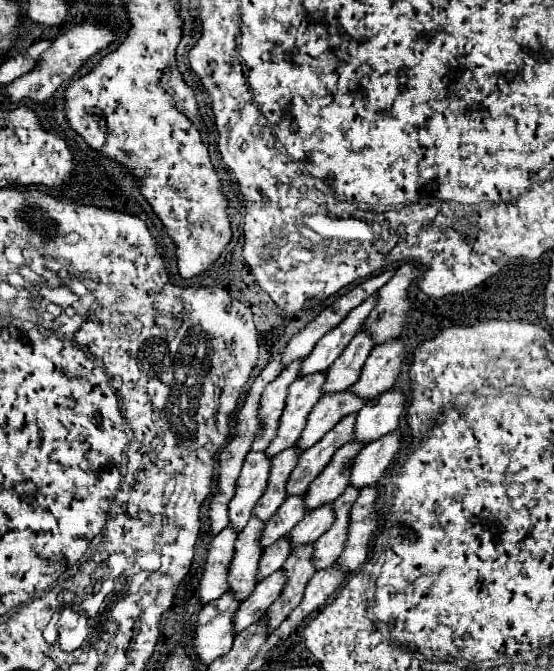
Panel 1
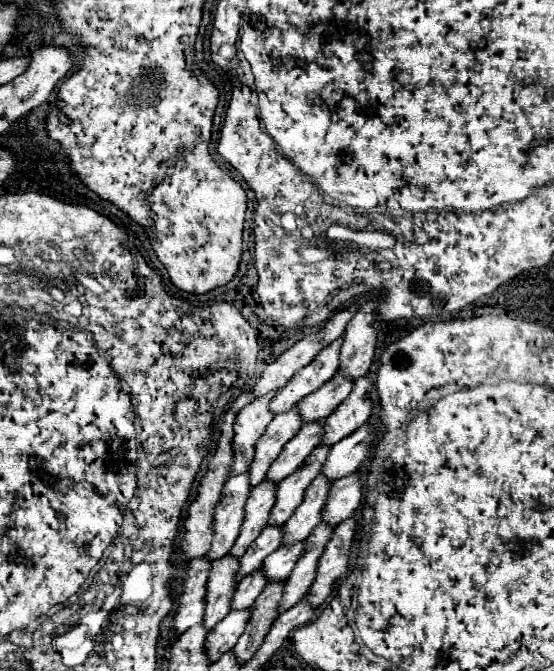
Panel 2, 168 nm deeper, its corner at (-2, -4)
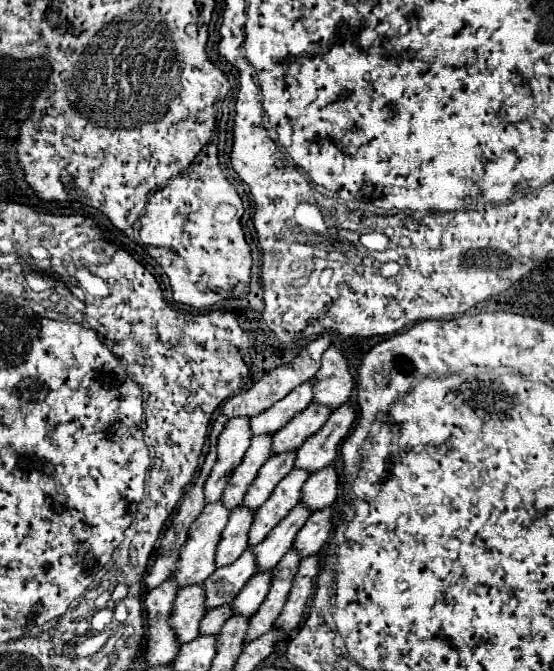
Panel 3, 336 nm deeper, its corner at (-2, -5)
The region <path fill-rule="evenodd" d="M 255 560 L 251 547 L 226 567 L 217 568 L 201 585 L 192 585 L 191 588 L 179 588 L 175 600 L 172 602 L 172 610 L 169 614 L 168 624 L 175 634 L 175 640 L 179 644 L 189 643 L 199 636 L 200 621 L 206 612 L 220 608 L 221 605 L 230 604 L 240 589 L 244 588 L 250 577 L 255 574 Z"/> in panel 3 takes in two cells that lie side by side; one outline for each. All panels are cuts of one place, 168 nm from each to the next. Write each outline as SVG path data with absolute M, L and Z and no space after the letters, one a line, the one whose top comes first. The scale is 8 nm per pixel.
M251 547L226 567L217 568L204 580L204 608L206 611L230 604L240 589L255 574L255 560Z
M203 584L192 585L191 588L179 588L178 593L176 593L168 624L179 644L189 643L199 636L200 621L207 612L204 608L204 602Z

